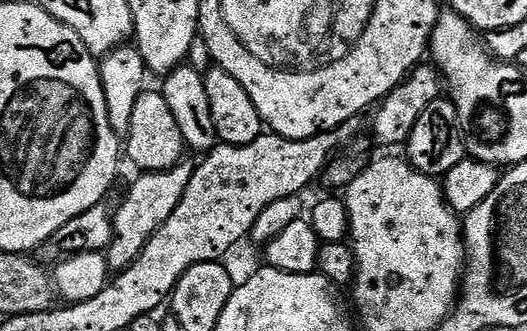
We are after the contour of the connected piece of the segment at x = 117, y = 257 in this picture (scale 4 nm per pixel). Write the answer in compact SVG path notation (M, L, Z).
M189 160L178 162L171 170L161 170L160 172L142 172L138 179L130 186L130 191L126 194L126 199L114 213L114 238L110 241L108 251L108 261L111 271L121 272L127 270L144 252L148 240L176 212L176 204L184 200L184 192L188 192L188 180L192 180L195 163Z

